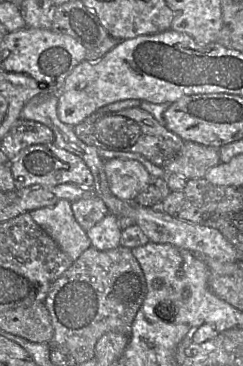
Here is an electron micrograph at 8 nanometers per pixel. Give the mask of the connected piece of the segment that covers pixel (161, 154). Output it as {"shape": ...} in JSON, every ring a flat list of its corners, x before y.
{"shape":[[132,107,112,113,94,113,74,127,76,136,99,151,138,153,151,163,165,167,181,151,185,141,160,124,149,112]]}

